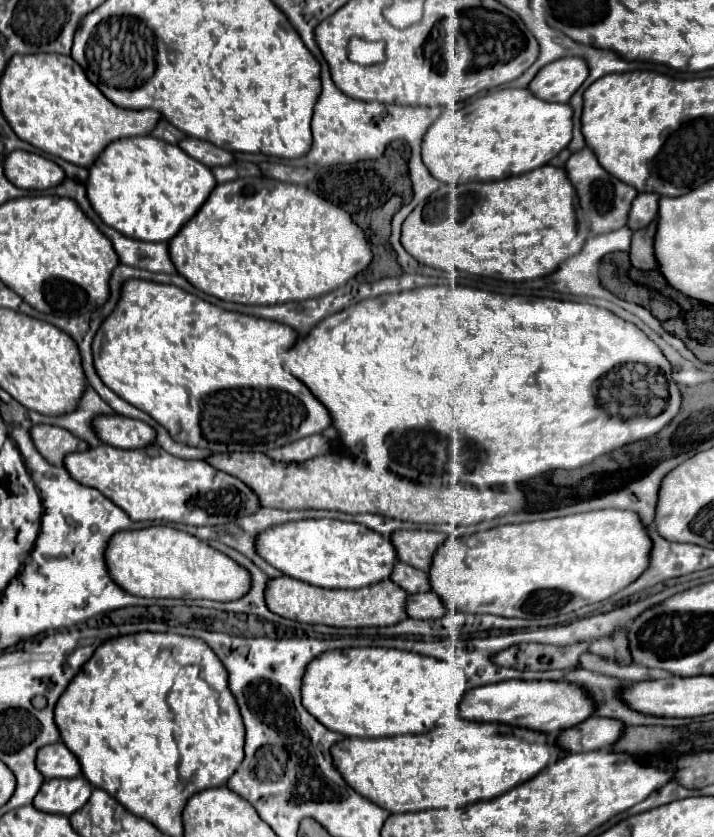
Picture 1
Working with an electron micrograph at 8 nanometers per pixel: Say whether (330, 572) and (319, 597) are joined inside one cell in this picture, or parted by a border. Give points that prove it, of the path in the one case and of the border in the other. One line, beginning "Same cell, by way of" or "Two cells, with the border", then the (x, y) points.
Two cells, with the border (284, 575), (290, 576), (291, 579), (307, 582), (312, 584), (312, 586), (327, 589), (358, 589), (382, 583), (382, 580), (389, 579)

